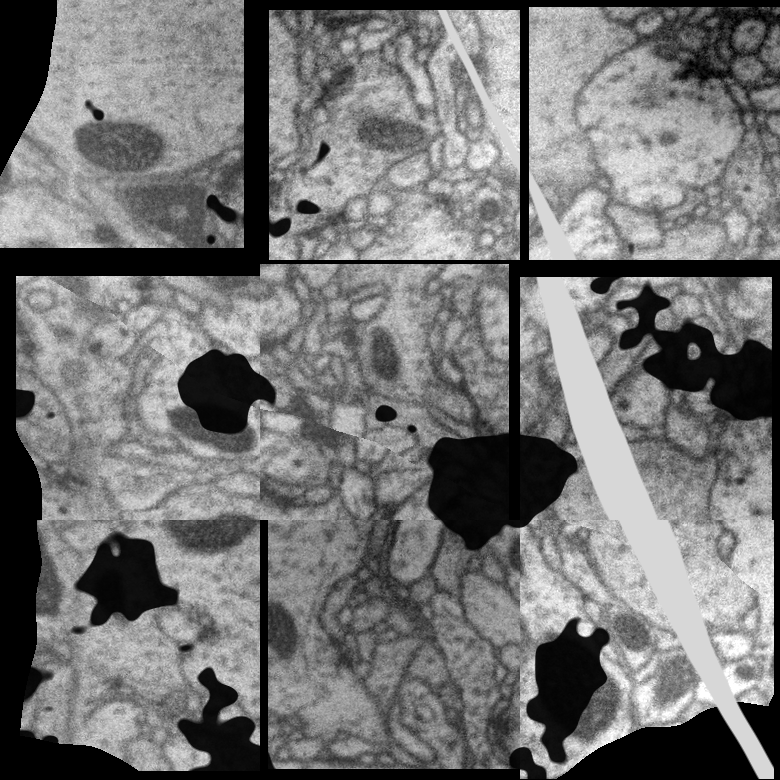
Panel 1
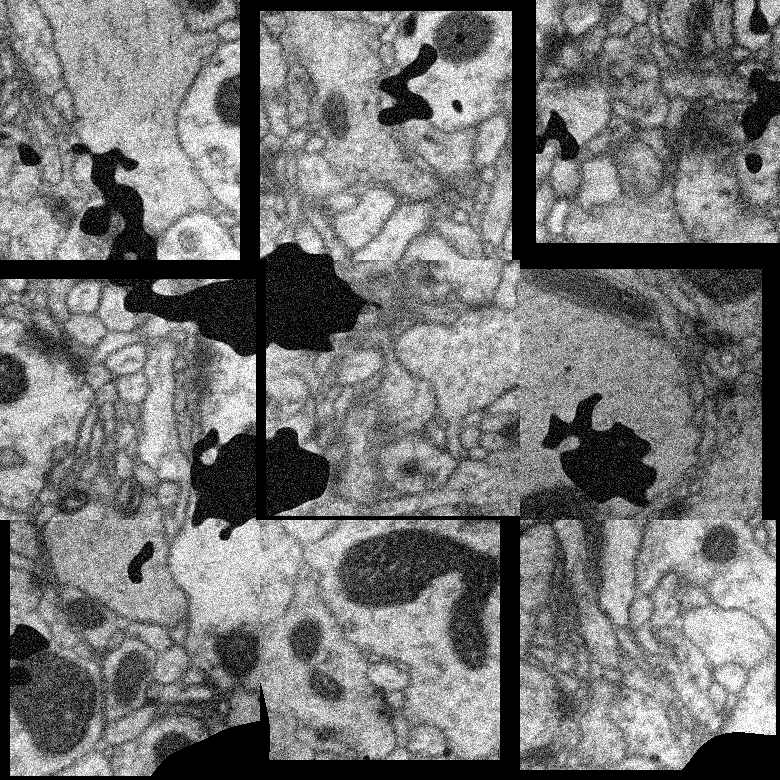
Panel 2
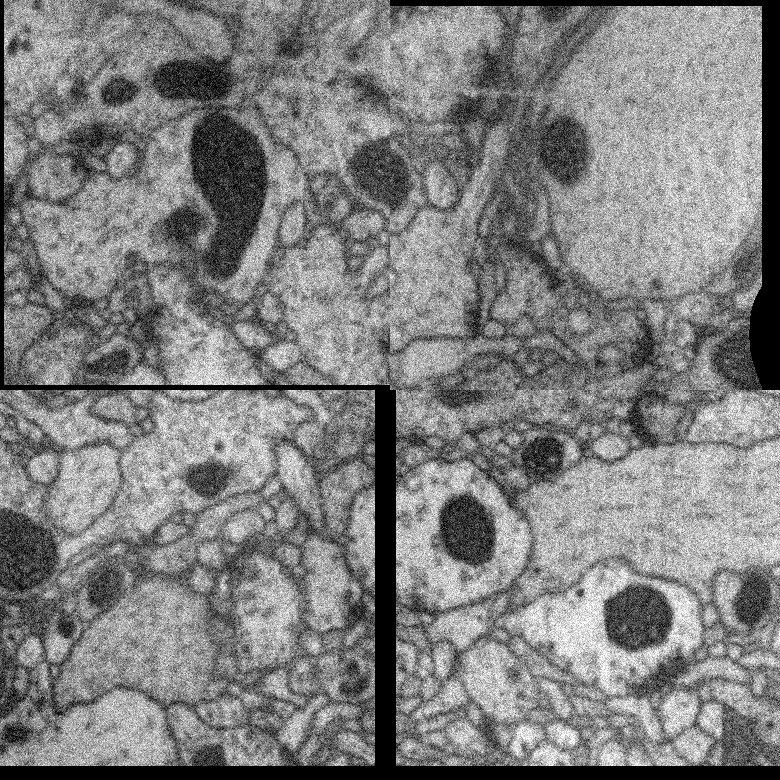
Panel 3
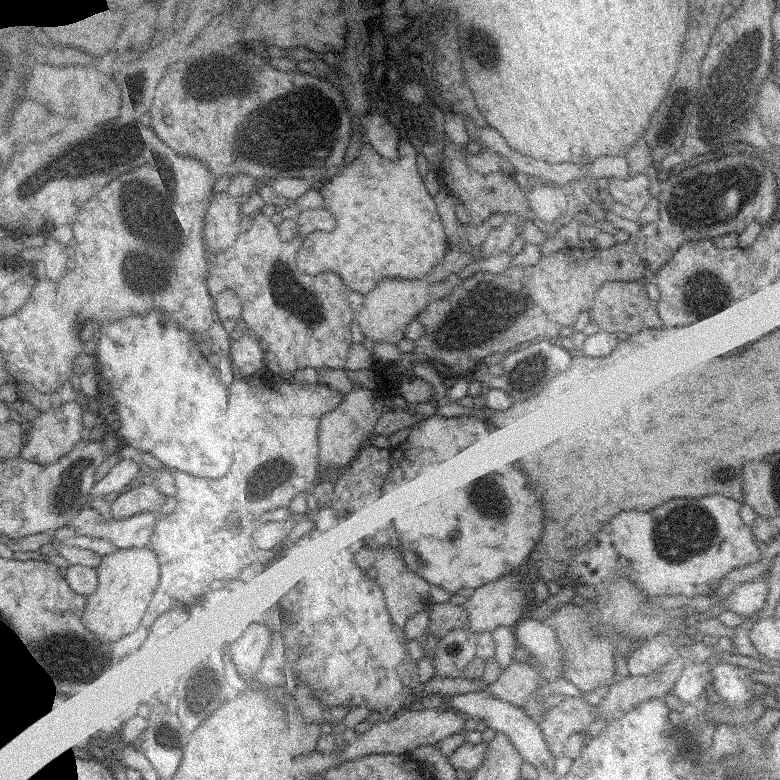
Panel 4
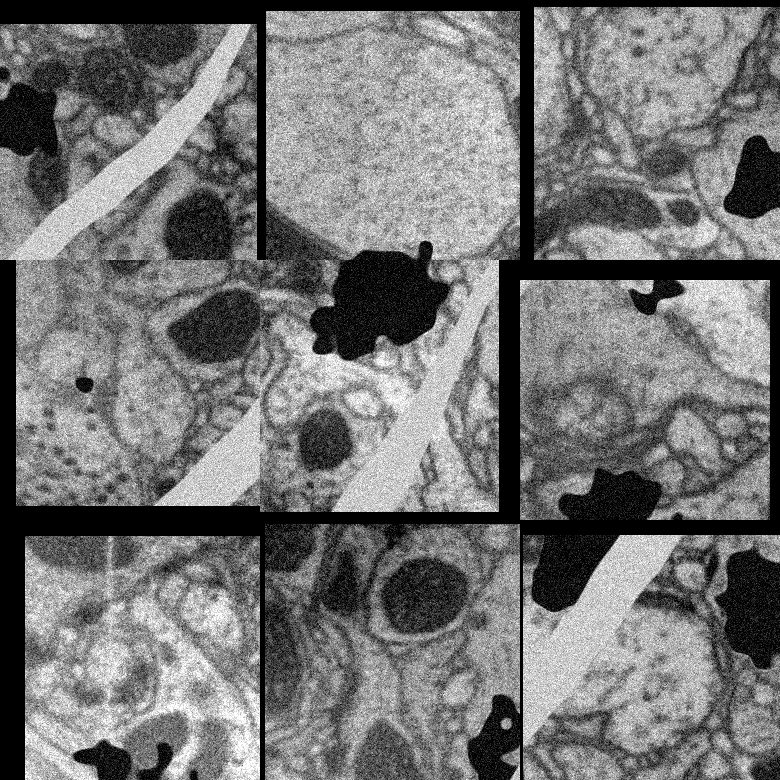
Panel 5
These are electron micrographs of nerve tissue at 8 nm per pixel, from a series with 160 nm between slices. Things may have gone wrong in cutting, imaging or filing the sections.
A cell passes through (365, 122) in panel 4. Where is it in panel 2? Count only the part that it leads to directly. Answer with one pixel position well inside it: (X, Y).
(359, 368)

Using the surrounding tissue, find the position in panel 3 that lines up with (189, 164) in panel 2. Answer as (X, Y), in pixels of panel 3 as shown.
(589, 552)

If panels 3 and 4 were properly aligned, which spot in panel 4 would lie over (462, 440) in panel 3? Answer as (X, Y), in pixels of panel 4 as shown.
(447, 386)

